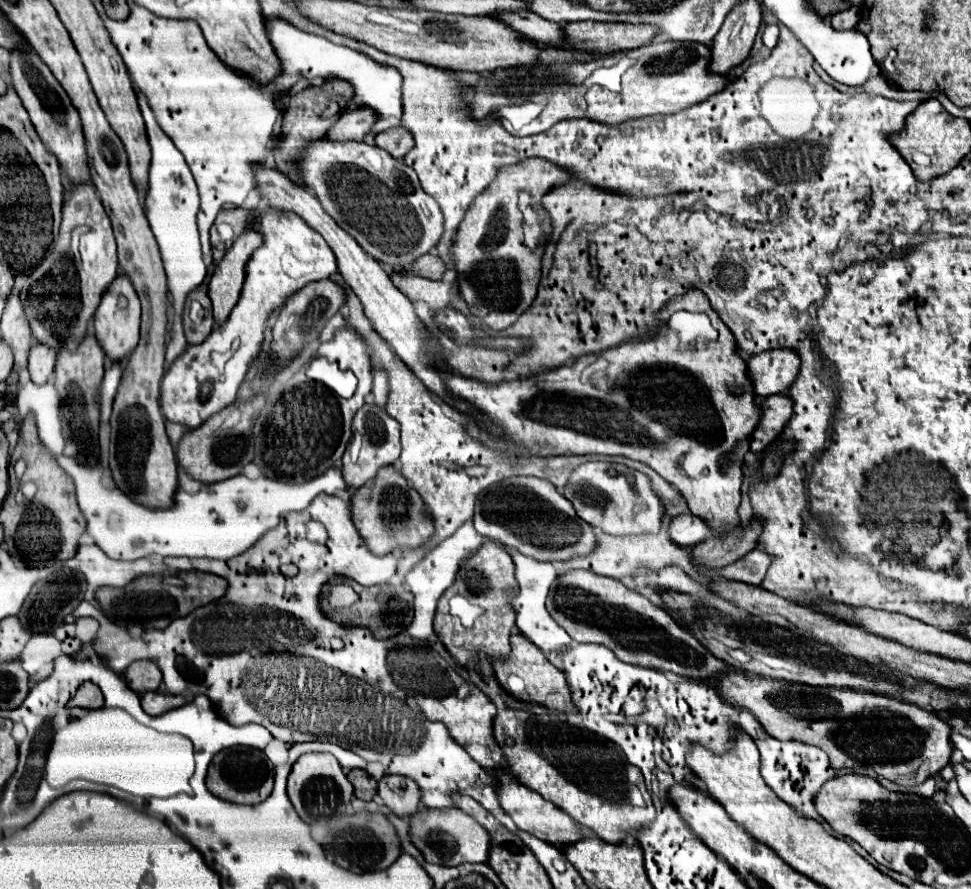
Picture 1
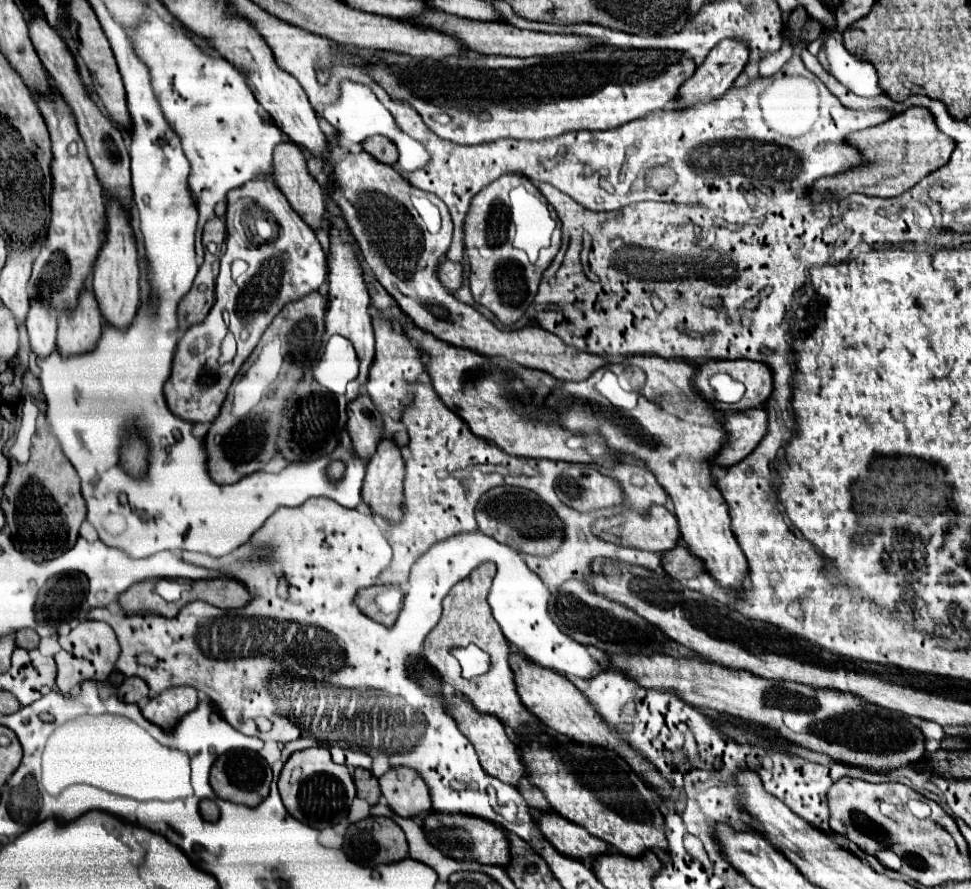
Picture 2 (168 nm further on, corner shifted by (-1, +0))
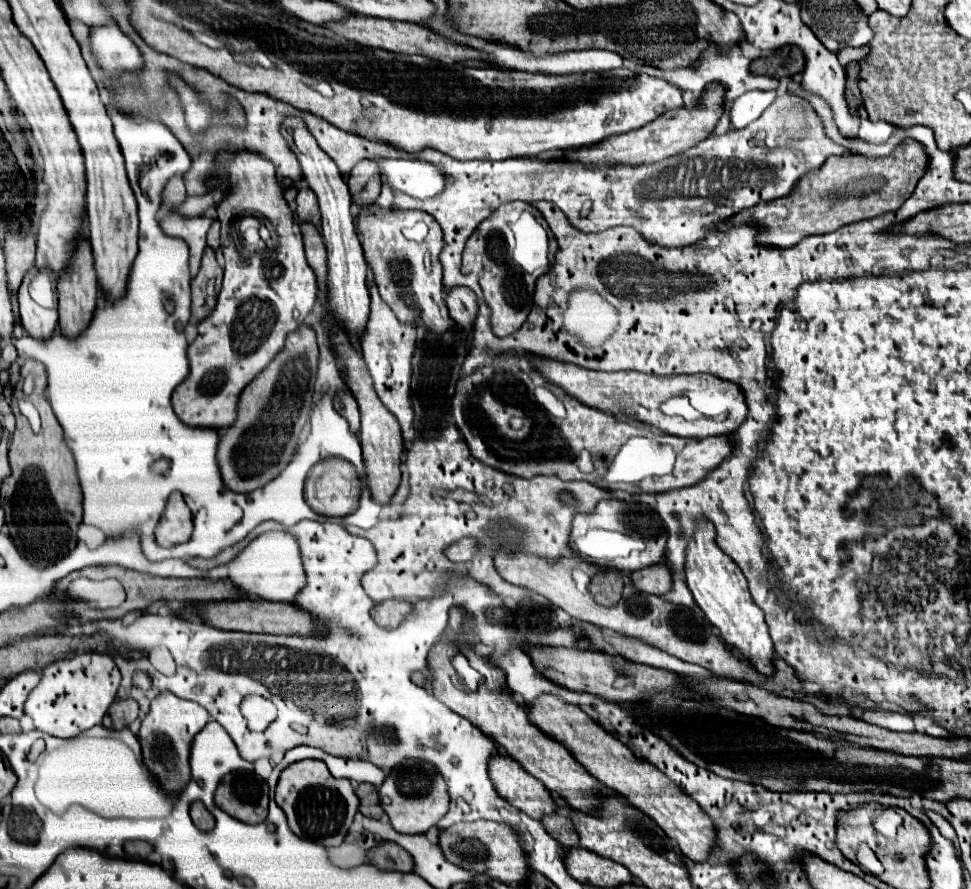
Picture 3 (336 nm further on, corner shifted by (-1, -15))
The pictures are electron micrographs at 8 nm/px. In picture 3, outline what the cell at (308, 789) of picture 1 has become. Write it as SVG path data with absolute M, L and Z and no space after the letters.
M299 760L287 766L275 788L275 802L285 812L289 828L321 846L339 846L359 810L359 798L349 780L337 780L321 760Z

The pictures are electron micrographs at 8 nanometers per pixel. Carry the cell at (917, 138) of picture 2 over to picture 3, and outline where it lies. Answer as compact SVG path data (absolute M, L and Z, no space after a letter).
M905 140L889 158L863 158L855 154L831 156L817 168L817 172L801 176L797 188L793 188L789 196L741 210L721 224L721 230L727 230L731 222L761 224L757 236L759 246L791 248L805 236L835 232L845 224L897 210L911 196L925 170L927 156L913 140Z

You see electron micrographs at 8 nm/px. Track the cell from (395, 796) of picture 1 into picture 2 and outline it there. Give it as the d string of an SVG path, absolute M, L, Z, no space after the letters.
M389 769L379 779L379 785L389 807L401 817L415 817L419 813L431 811L429 789L413 769Z

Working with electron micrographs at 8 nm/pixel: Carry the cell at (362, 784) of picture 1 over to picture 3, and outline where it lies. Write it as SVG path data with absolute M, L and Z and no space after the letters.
M359 784L357 786L357 796L361 800L361 814L369 816L369 818L381 818L383 816L383 808L379 802L379 794L377 788L373 784Z

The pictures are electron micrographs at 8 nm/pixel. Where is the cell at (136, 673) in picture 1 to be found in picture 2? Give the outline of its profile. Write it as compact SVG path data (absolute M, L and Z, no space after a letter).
M127 677L121 687L117 689L119 697L127 703L139 703L149 695L149 687L145 685L145 681L137 679L137 677Z

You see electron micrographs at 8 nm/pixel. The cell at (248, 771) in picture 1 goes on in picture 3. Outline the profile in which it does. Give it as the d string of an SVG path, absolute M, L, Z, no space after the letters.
M237 770L227 774L217 792L215 804L229 816L245 824L261 824L267 820L269 788L255 772Z

